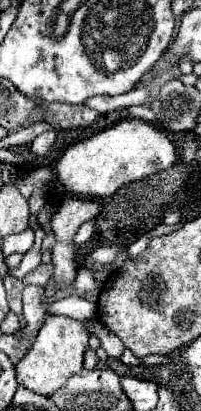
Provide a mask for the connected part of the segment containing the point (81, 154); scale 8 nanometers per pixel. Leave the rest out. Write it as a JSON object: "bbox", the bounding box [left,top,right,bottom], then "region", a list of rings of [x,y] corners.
{"bbox":[55,119,177,199],"region":[[[123,119],[97,135],[69,145],[55,163],[57,181],[65,193],[85,199],[107,199],[113,197],[123,185],[147,179],[167,167],[177,159],[177,147],[169,139],[165,129],[141,119]]]}

